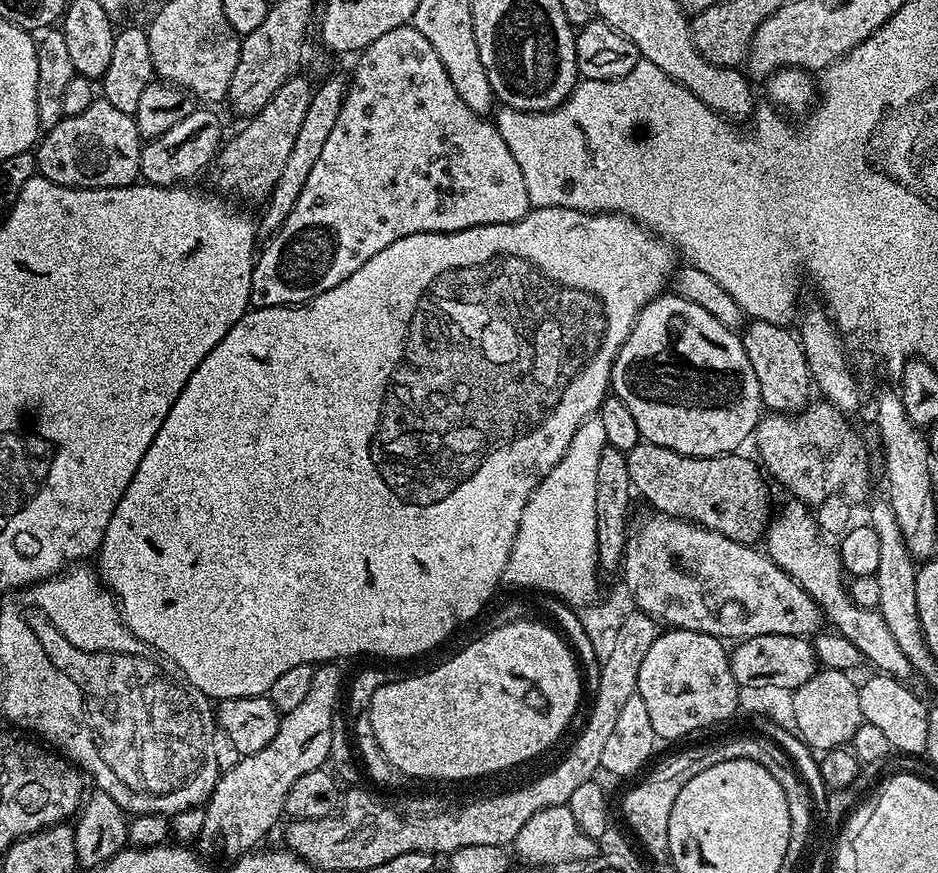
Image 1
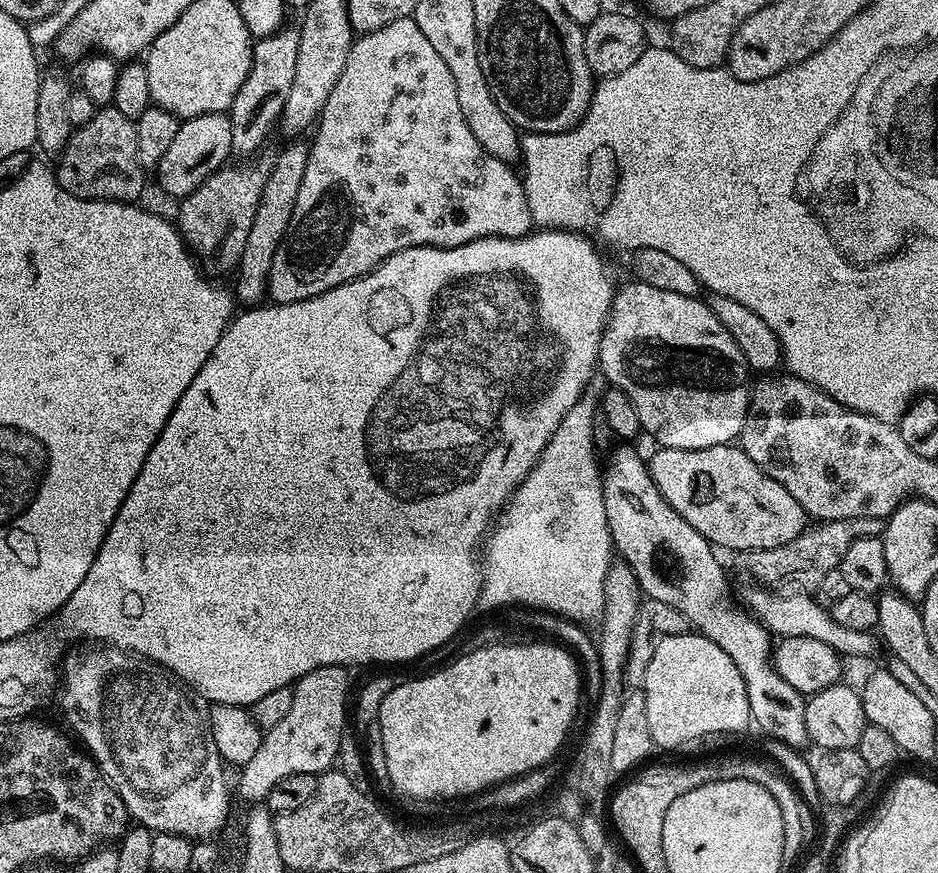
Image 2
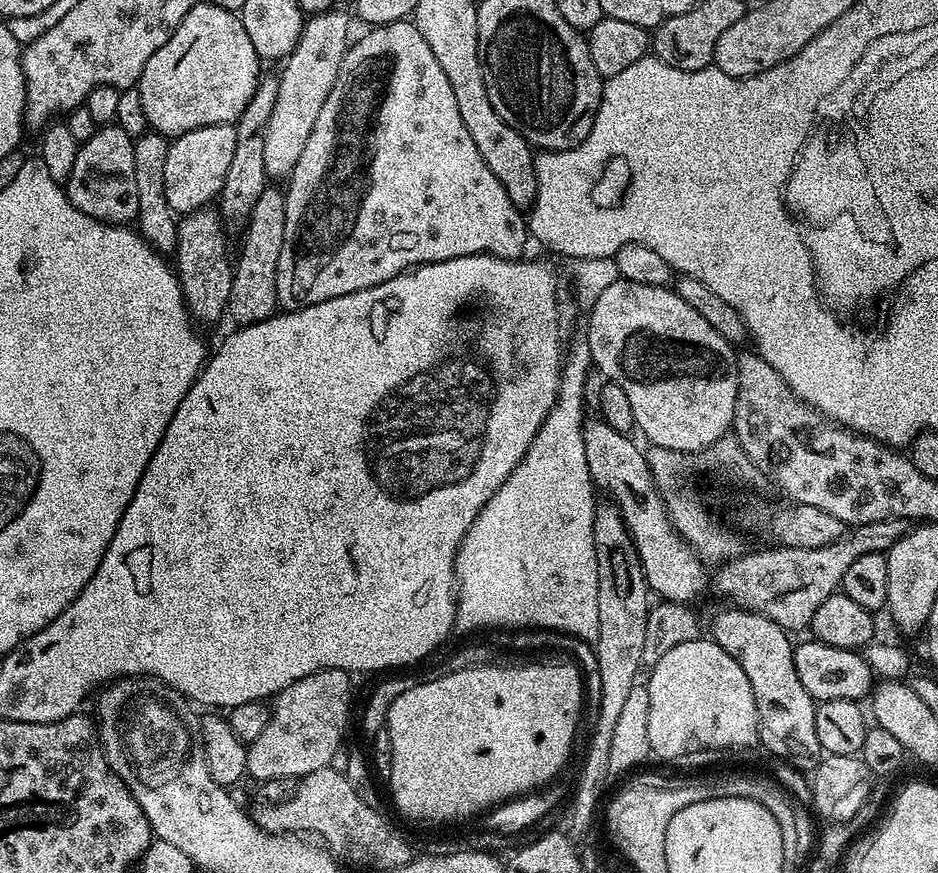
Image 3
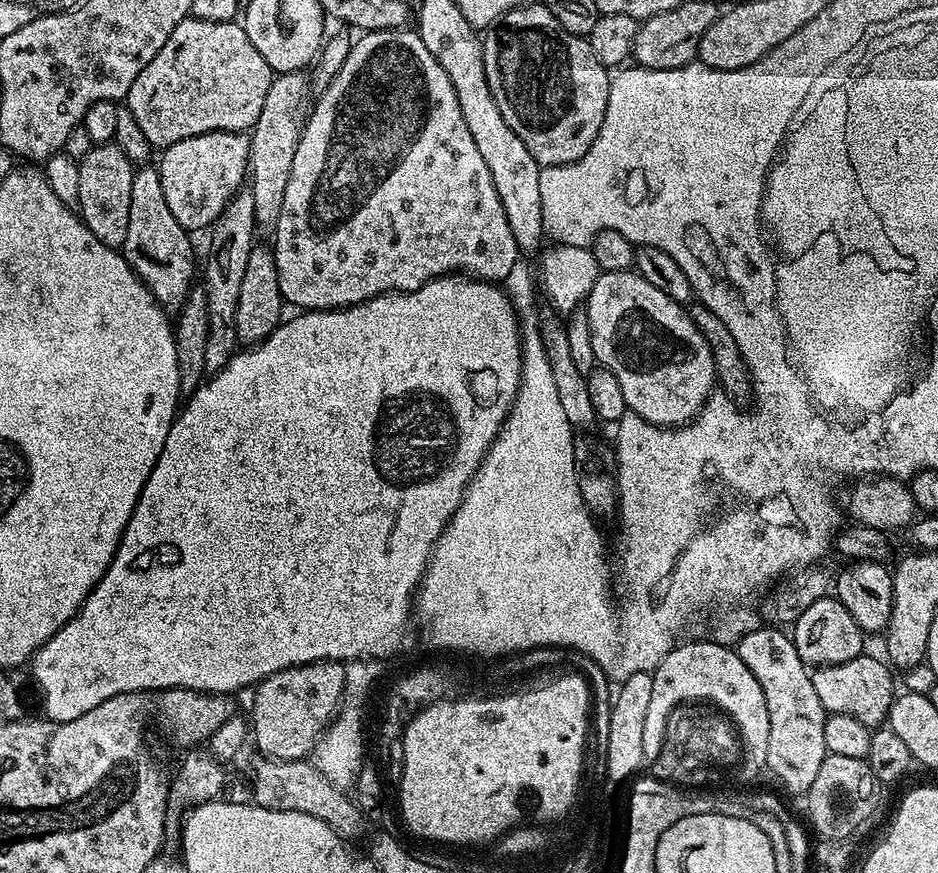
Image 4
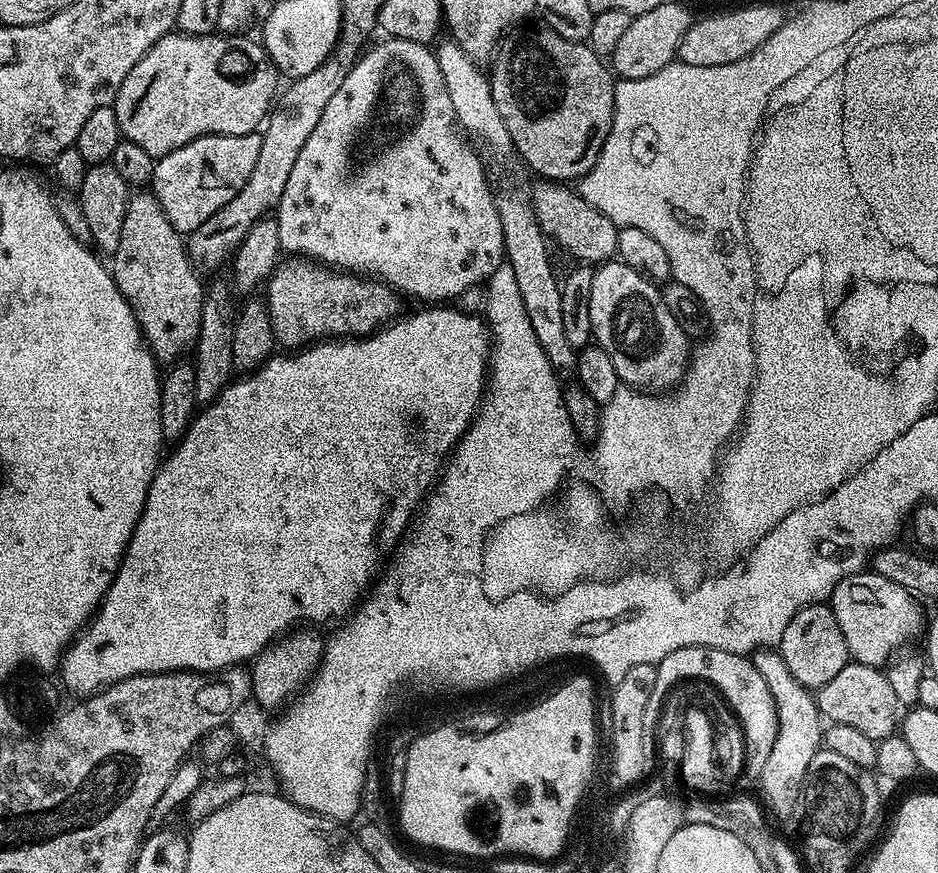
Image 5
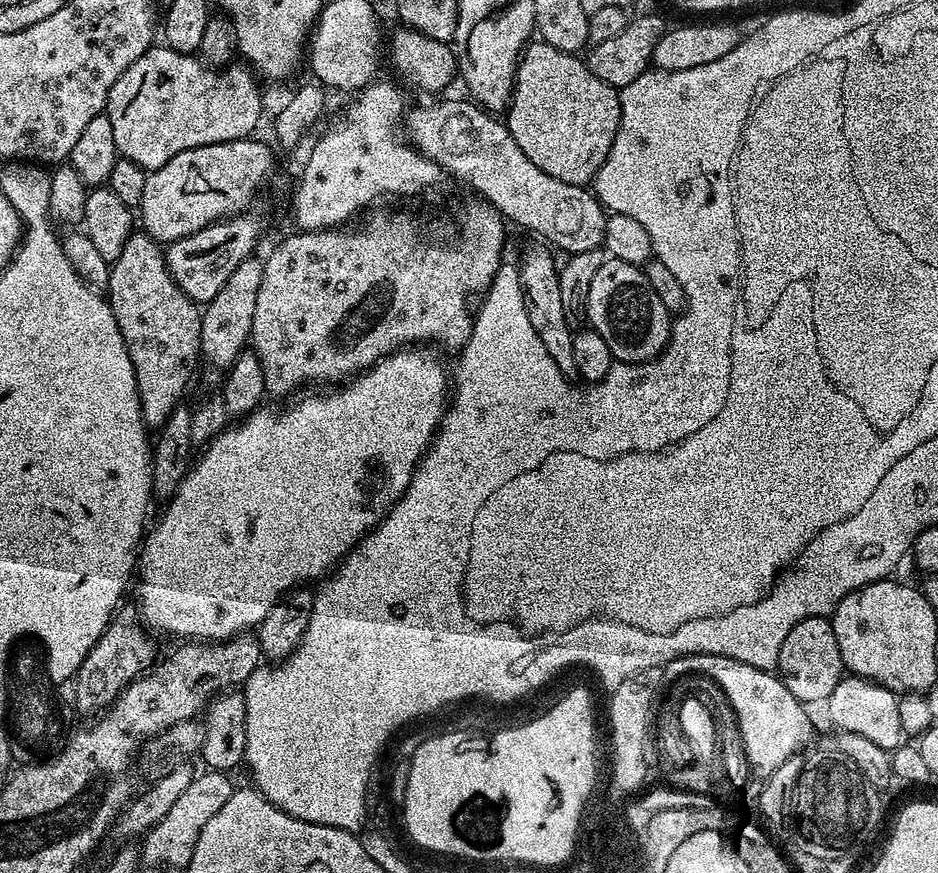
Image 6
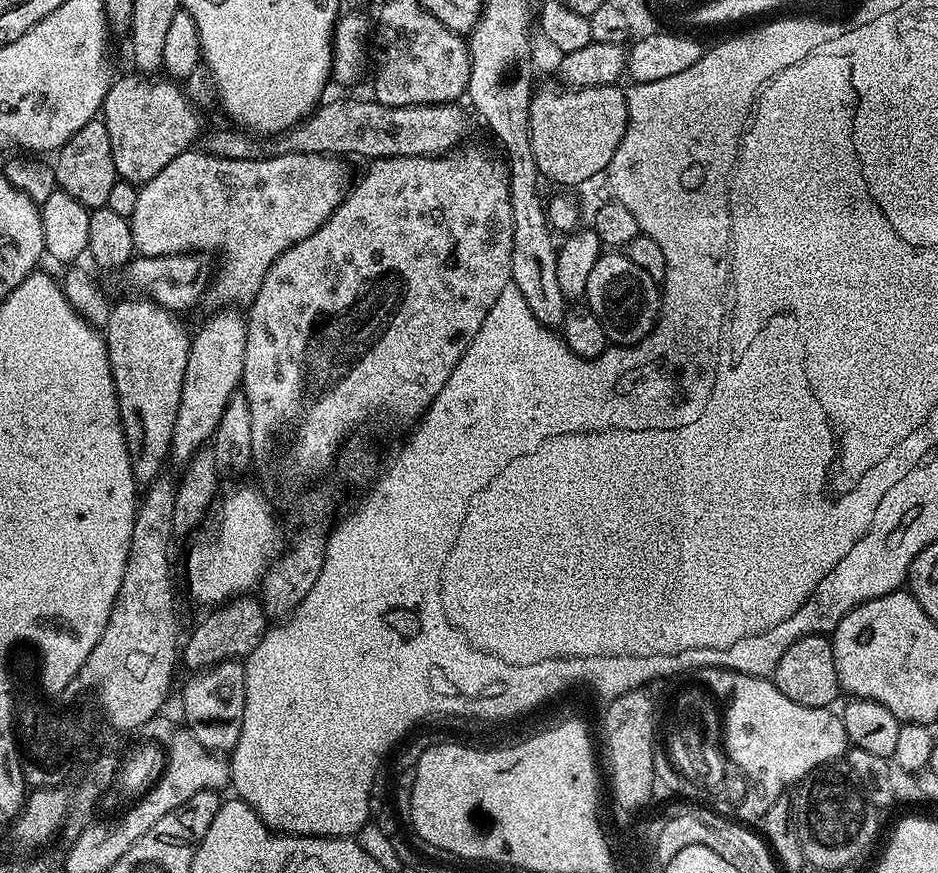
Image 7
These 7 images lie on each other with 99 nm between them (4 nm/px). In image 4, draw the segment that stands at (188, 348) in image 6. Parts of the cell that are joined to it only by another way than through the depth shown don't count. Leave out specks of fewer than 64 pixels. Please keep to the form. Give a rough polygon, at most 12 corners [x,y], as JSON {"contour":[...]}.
{"contour":[[137,167],[122,255],[168,314],[198,270],[159,167]]}

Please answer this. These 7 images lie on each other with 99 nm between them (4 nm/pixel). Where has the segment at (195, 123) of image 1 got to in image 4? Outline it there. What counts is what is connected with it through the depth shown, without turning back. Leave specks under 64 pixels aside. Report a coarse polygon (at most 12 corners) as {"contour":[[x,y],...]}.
{"contour":[[207,132],[163,149],[170,214],[207,229],[241,191],[252,141]]}

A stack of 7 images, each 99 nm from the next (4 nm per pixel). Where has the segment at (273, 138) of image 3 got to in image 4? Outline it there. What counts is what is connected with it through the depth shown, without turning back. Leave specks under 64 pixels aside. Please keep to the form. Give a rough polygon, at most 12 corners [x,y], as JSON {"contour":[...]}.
{"contour":[[303,71],[273,79],[250,132],[256,227],[282,214],[298,150]]}

